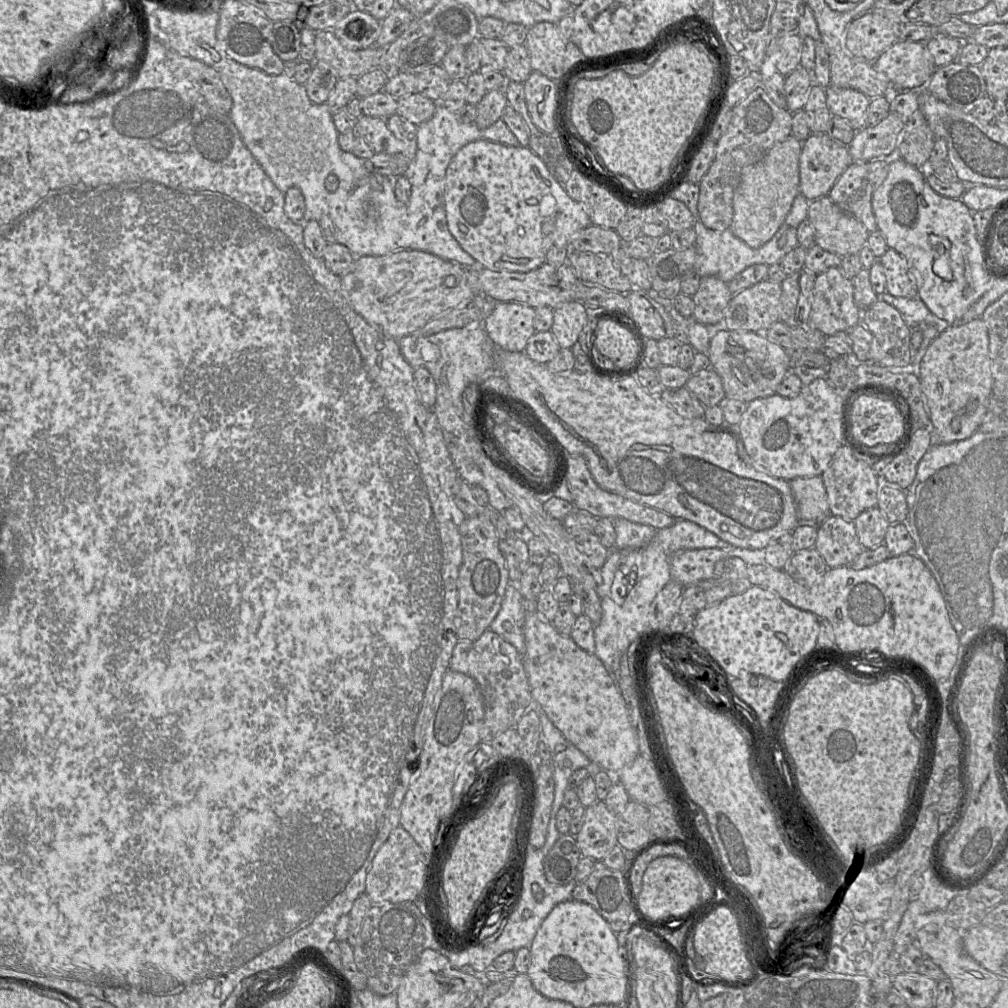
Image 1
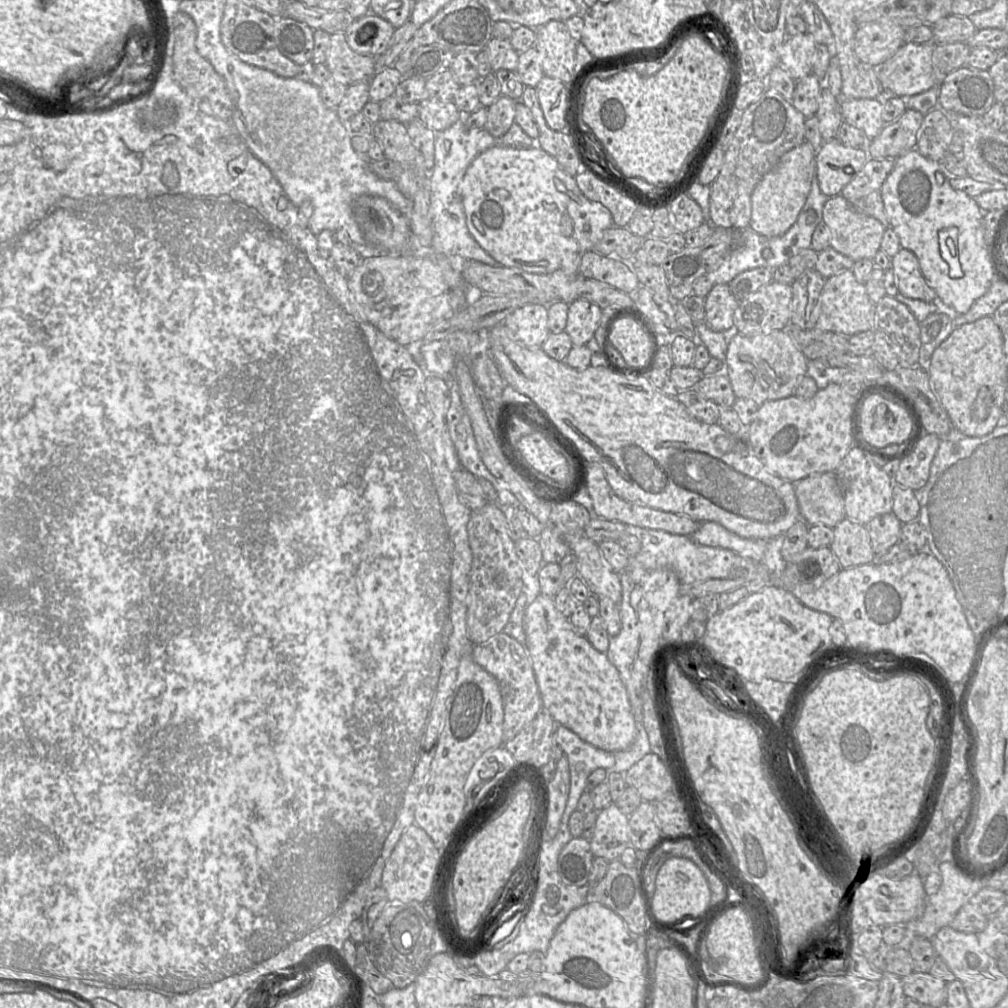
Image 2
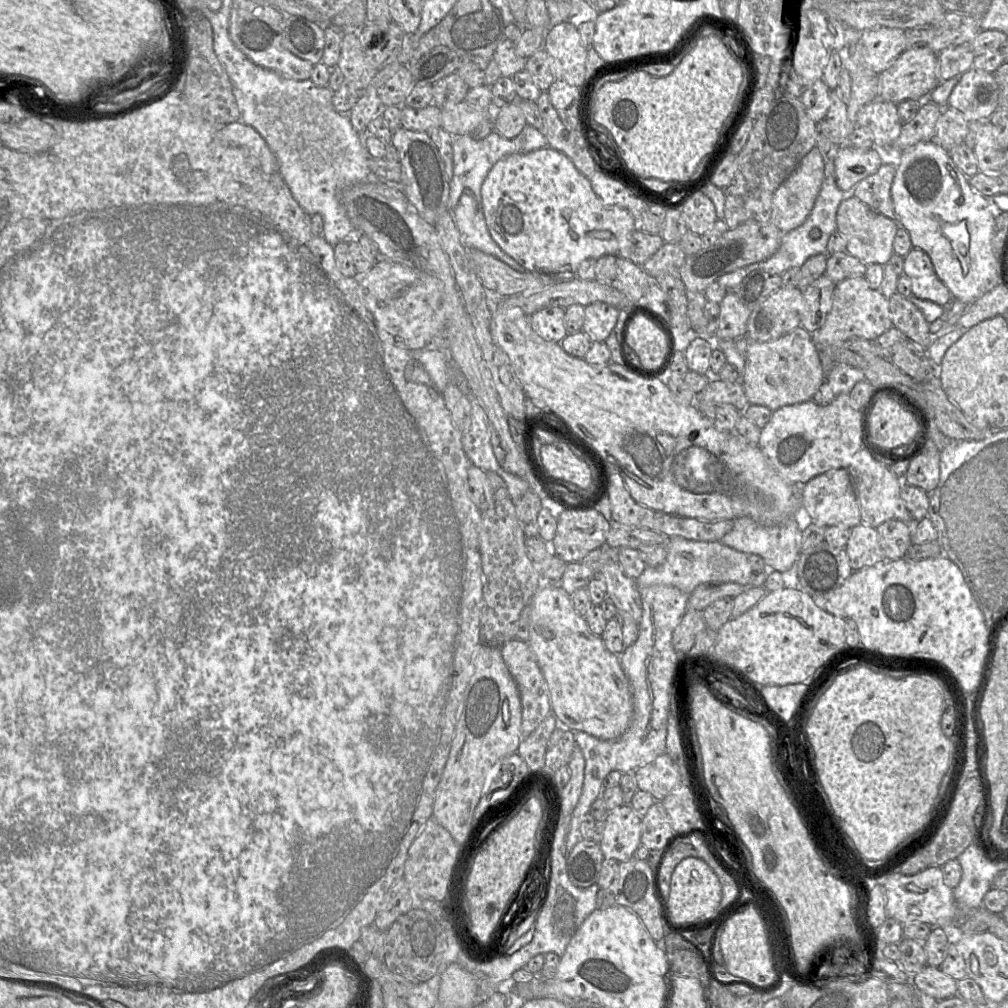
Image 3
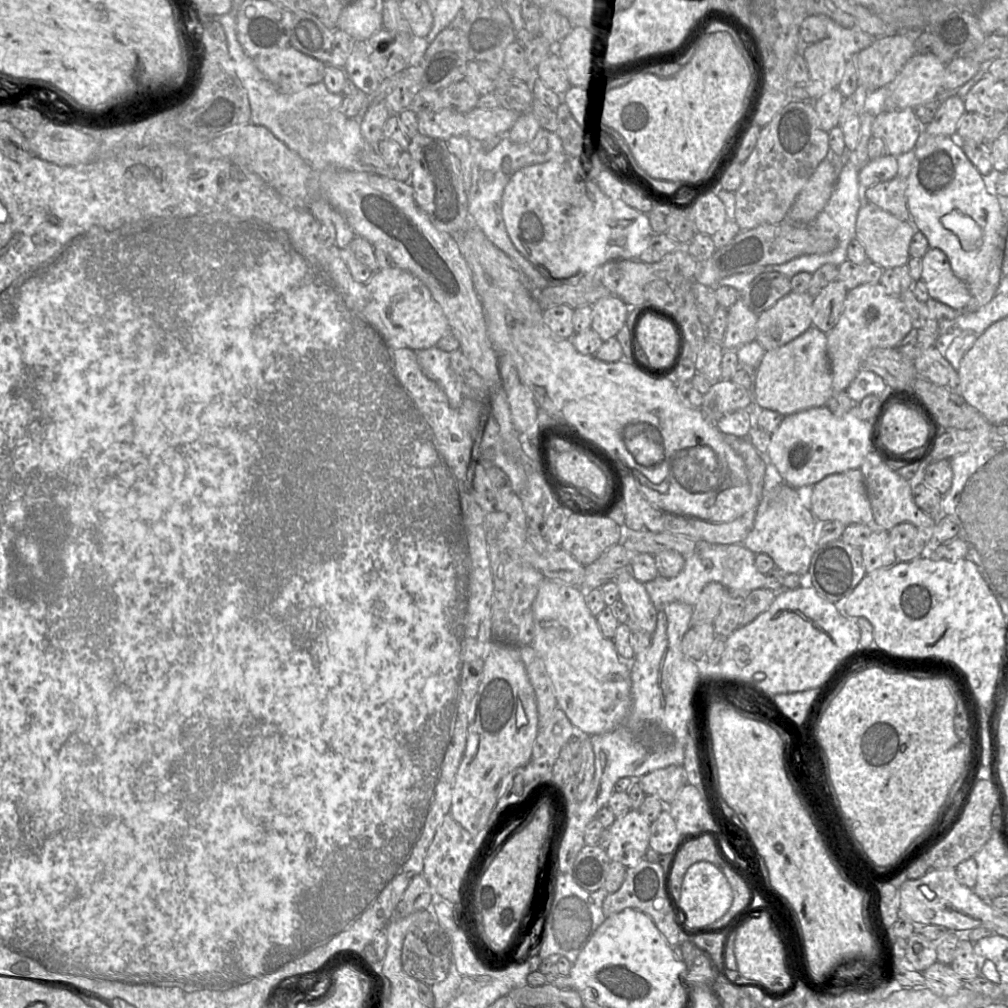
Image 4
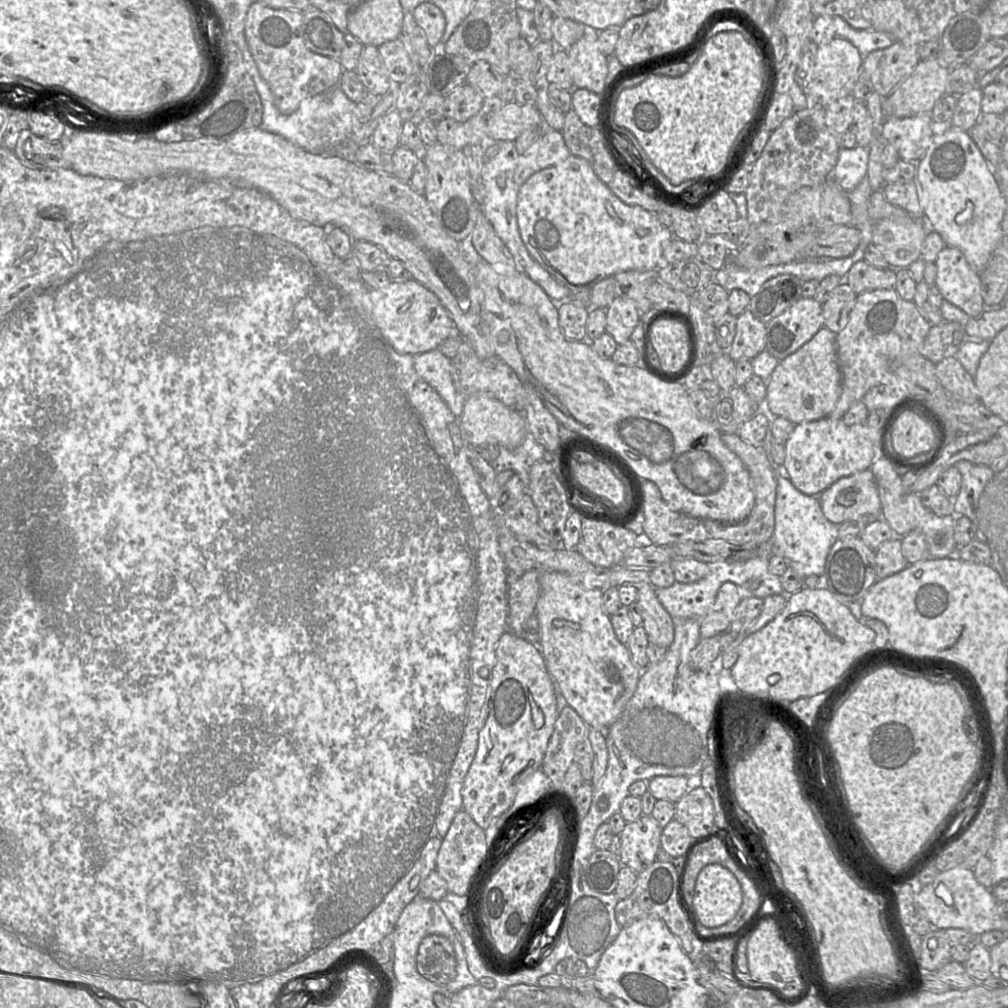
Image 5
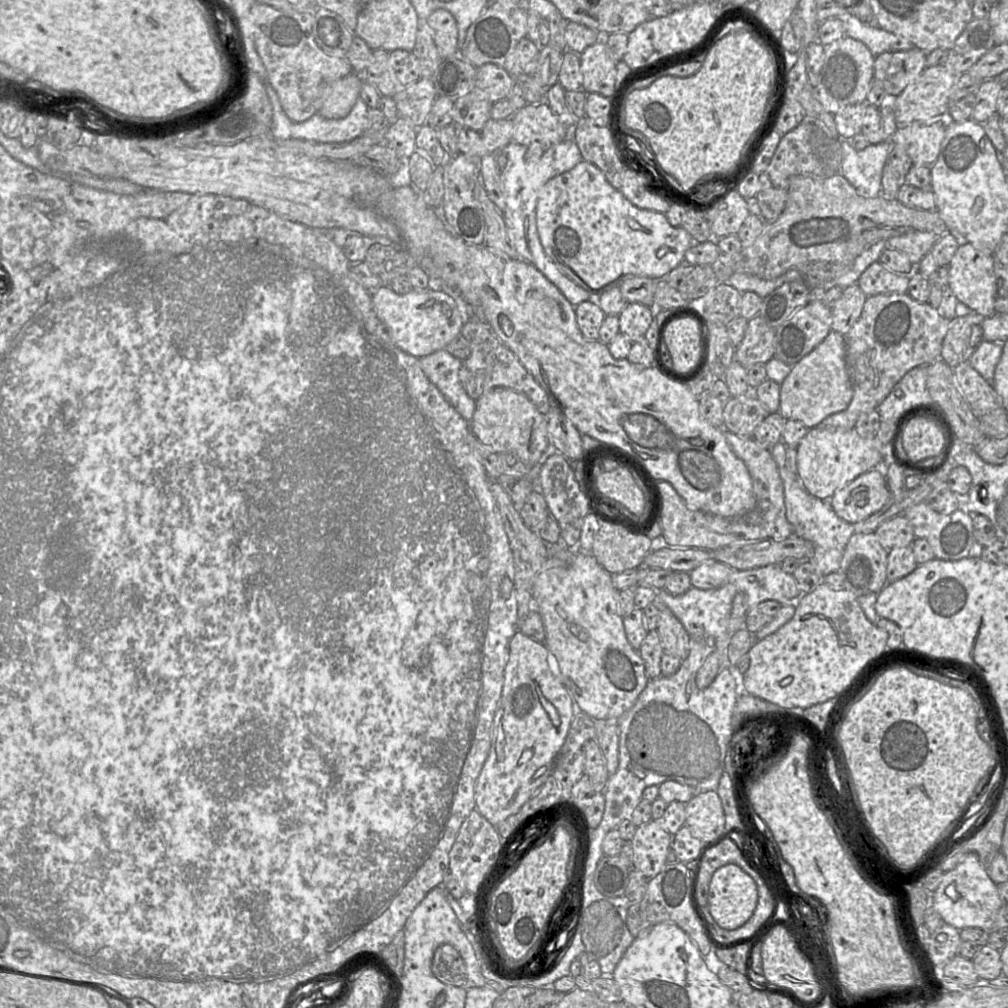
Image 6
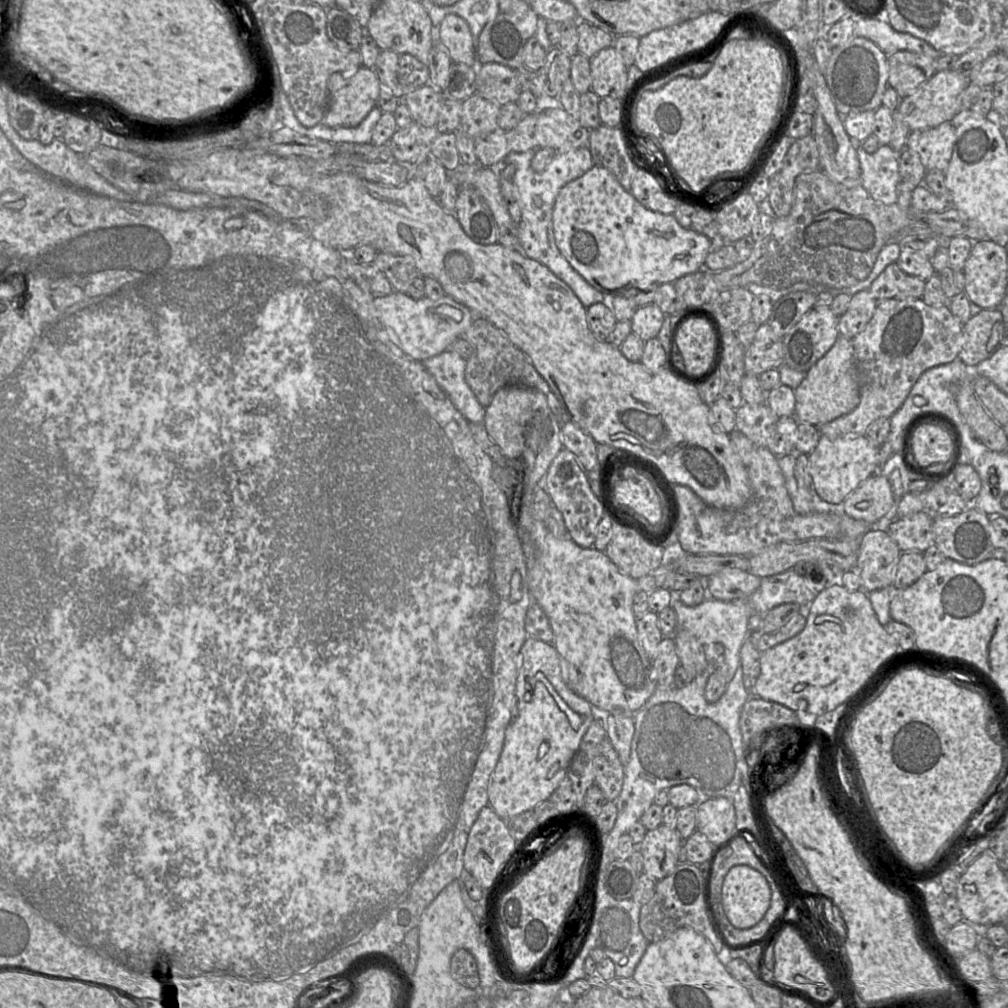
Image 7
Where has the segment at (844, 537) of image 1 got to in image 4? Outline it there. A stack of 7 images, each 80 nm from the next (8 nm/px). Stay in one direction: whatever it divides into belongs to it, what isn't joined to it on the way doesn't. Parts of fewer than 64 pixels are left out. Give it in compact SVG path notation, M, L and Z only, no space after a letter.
M874 531L860 550L867 573L892 566L897 562L888 531Z

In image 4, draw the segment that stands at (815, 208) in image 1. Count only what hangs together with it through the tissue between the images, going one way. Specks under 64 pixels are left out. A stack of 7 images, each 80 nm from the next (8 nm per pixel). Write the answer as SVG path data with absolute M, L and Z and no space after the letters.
M865 201L859 210L856 222L856 240L863 246L869 261L883 269L903 267L911 259L909 250L917 232L911 221L903 221L892 214Z

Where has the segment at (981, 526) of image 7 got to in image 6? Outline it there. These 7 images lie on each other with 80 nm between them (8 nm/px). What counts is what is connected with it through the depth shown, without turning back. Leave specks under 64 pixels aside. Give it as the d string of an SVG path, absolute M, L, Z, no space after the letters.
M919 503L917 505L914 505L910 508L908 508L907 510L905 510L903 512L902 515L899 515L899 516L902 516L909 521L909 523L913 527L914 535L916 538L925 539L930 544L930 546L934 552L935 559L944 560L944 561L957 561L957 560L965 559L965 558L980 558L981 554L983 552L983 547L979 543L977 543L977 541L974 537L973 515L979 515L979 514L969 514L969 513L957 510L950 515L944 515L944 514L940 514L938 512L935 512L929 506L927 506L925 503Z

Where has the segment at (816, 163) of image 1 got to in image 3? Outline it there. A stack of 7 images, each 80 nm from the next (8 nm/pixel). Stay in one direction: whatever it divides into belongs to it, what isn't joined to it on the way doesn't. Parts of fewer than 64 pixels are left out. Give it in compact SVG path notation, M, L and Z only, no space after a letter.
M850 145L836 148L833 163L836 184L845 193L850 193L860 181L875 174L884 164L875 150Z

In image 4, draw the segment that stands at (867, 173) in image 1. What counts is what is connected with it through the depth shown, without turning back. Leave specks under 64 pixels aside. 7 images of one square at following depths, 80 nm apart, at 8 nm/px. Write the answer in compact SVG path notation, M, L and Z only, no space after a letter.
M899 171L893 180L865 188L863 198L900 220L910 221L906 200L906 181L905 178L900 177Z

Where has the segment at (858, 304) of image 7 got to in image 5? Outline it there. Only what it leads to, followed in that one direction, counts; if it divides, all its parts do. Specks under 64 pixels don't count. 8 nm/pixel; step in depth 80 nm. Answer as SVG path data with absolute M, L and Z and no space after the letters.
M847 285L837 286L822 303L823 327L839 333L848 323L849 315L857 299L857 294Z

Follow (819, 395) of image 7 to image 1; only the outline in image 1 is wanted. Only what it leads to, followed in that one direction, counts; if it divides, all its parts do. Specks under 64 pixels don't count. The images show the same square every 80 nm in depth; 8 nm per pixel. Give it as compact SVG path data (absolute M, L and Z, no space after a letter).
M721 329L714 332L707 356L710 368L721 378L726 396L750 402L776 393L790 371L790 354L762 333Z

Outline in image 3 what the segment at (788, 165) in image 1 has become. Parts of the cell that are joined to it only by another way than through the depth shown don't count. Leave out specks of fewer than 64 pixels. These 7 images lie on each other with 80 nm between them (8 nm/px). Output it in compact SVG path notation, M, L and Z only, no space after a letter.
M813 148L796 170L775 191L770 210L770 223L784 233L799 228L810 215L825 177L825 162L820 150Z

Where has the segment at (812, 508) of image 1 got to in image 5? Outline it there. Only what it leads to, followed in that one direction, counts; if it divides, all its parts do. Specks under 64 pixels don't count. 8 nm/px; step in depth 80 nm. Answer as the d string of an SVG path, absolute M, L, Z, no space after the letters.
M868 469L842 477L823 491L818 499L824 516L839 525L865 515L880 514L881 503L873 473Z

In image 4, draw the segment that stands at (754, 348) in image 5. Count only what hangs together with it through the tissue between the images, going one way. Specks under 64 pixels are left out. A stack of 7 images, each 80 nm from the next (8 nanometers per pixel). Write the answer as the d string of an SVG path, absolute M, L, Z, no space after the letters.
M739 299L727 309L727 328L722 346L736 350L740 346L756 341L757 316Z

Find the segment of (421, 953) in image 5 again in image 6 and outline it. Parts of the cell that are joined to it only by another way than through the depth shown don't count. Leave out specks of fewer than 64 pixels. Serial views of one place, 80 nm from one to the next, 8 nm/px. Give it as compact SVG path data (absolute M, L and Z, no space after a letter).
M442 944L435 951L432 961L432 972L441 982L464 986L466 981L466 966L460 951L451 944Z

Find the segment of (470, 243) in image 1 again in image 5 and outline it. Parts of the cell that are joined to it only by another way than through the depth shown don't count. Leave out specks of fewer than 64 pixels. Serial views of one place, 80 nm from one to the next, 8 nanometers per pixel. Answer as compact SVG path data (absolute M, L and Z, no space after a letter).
M570 155L562 162L545 168L531 175L521 186L517 199L517 222L523 243L531 256L546 269L559 283L568 287L571 291L589 291L589 288L597 281L613 277L615 274L625 271L656 271L662 263L663 249L667 242L674 238L671 229L661 225L657 214L653 214L641 207L626 204L614 195L608 186L595 174L591 165L584 159Z

